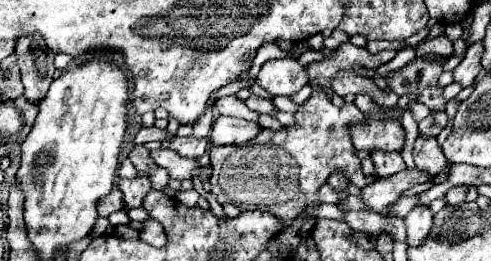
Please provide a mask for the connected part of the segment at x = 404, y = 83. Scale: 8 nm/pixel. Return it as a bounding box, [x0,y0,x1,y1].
[388,57,444,111]

